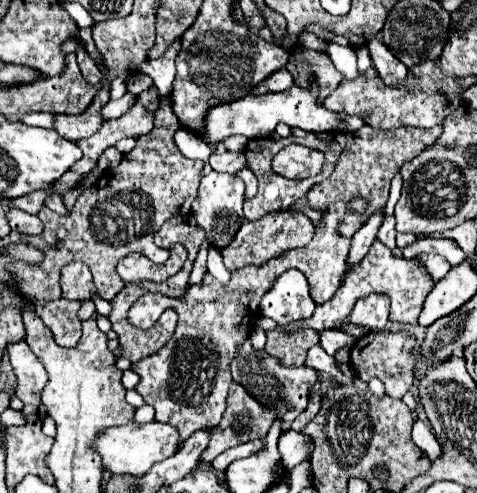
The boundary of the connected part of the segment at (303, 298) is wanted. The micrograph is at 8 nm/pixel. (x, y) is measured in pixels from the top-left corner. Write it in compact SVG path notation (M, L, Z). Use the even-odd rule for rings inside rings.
M286 270L260 302L260 314L280 326L310 318L314 308L316 302L310 296L306 276L298 270Z

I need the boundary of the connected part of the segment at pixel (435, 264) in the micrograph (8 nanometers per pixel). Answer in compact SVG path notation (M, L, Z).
M422 254L422 264L428 268L430 276L434 282L442 280L442 276L446 276L446 272L450 272L450 264L446 262L444 256L438 256L438 254Z

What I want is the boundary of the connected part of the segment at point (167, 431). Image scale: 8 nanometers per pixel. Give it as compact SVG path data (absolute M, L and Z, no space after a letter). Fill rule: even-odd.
M148 422L148 424L124 424L116 428L104 428L92 444L92 450L102 456L102 468L114 476L130 474L130 476L144 476L152 464L172 456L180 446L178 430L170 428L162 422Z

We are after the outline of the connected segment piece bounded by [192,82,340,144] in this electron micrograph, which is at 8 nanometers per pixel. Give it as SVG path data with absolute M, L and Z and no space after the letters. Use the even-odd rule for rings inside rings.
M312 82L312 90L292 86L286 92L278 92L278 94L266 94L266 96L248 94L248 96L242 96L240 100L212 106L204 116L204 132L192 132L192 134L196 134L206 144L216 144L234 134L246 136L248 140L270 136L278 122L284 122L292 128L302 128L306 132L338 130L340 114L330 112L324 106L318 106L316 96L318 96L318 86L314 82Z

